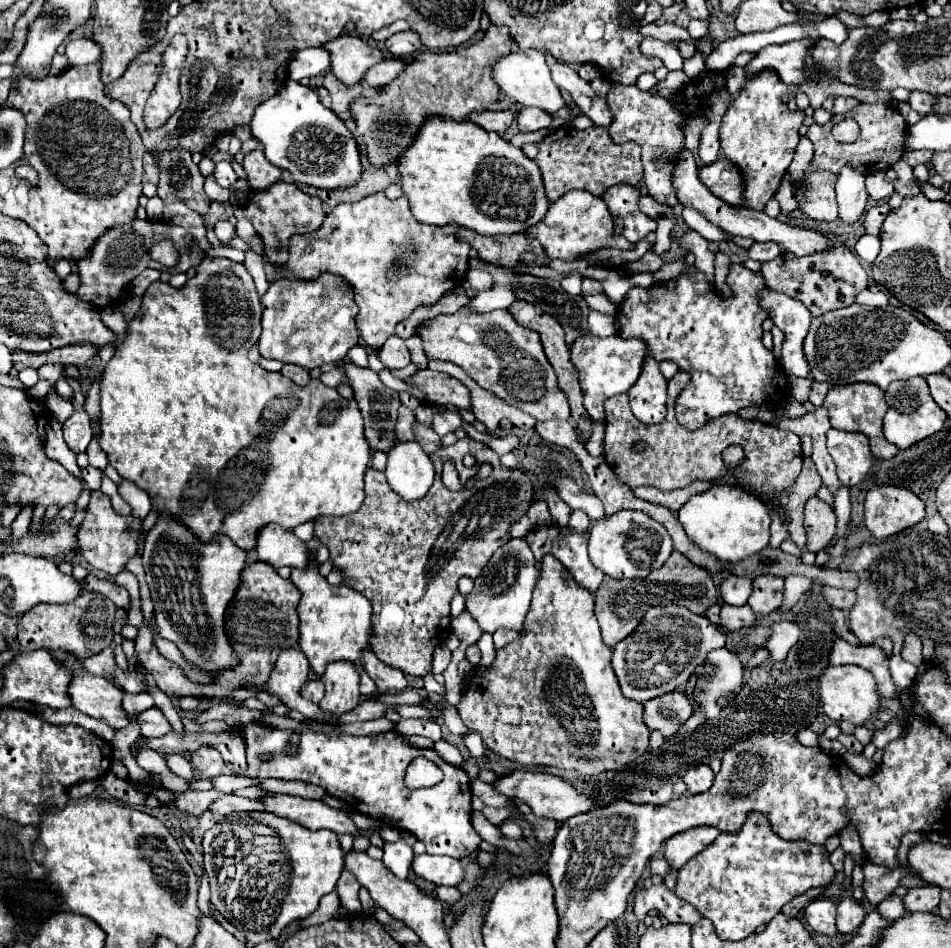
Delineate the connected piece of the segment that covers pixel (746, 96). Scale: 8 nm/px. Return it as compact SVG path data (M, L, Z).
M765 70L743 84L737 100L733 100L731 108L723 116L719 128L719 154L743 174L743 208L763 210L769 198L777 192L781 178L793 160L793 152L799 144L797 130L803 124L805 114L801 110L789 112L787 104L781 102L781 96L787 92L789 86L785 86L771 70Z

